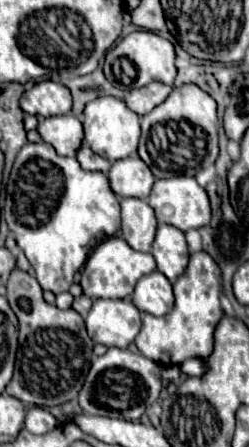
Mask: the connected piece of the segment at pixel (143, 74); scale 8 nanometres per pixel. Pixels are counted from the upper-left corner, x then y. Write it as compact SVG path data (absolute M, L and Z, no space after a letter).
M135 31L135 33L131 33L131 35L123 37L123 39L105 55L103 73L105 73L105 77L107 77L113 85L117 85L117 87L121 87L121 67L119 67L121 57L125 57L125 59L135 67L135 79L129 81L129 83L131 83L129 89L143 87L143 85L147 85L147 83L151 83L151 81L159 81L159 83L165 83L165 85L173 85L173 79L175 79L175 73L177 73L177 69L175 69L175 49L173 49L173 45L171 45L167 39L159 37L157 33L151 33L151 31Z

